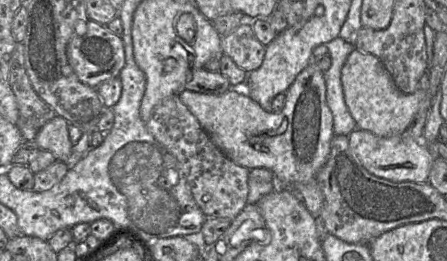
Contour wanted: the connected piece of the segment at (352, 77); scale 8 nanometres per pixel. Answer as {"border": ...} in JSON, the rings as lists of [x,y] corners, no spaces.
{"border":[[[353,50],[341,69],[341,83],[345,104],[358,129],[380,137],[400,135],[406,131],[429,87],[429,71],[422,75],[417,89],[411,94],[402,93],[382,62],[374,55]]]}

